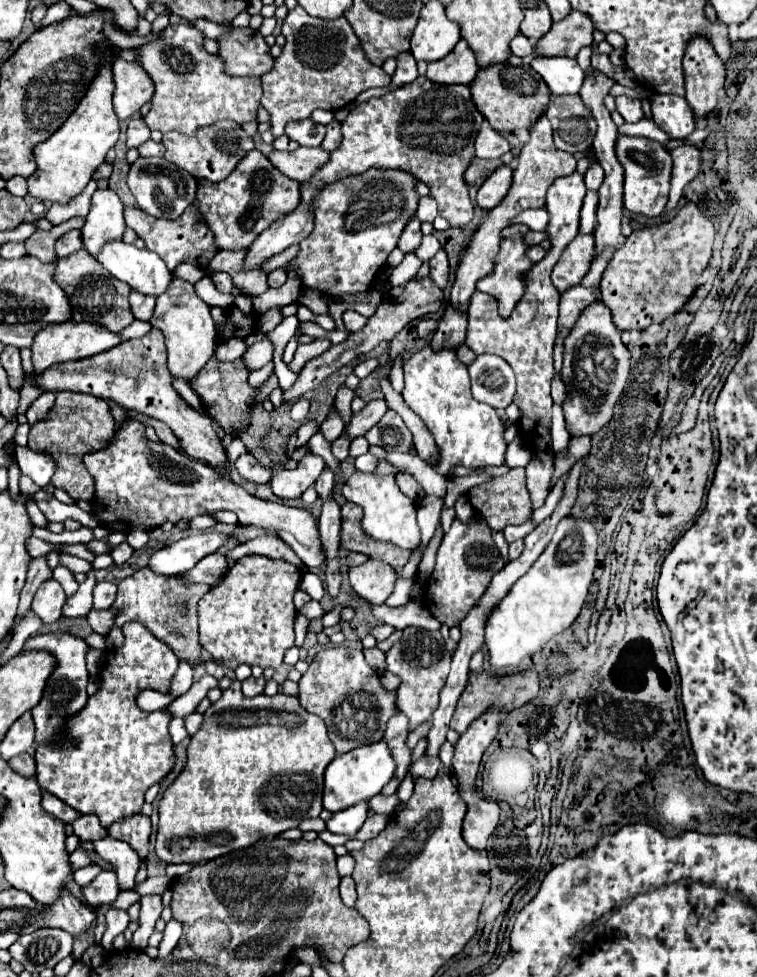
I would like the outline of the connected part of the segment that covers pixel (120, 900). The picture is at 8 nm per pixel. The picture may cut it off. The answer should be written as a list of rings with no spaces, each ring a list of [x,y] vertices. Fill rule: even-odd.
[[[135,890],[120,891],[111,907],[127,910],[132,904],[139,902],[140,898]]]

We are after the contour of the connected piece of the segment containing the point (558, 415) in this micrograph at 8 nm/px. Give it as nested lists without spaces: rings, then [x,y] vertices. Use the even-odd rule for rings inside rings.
[[[559,404],[553,406],[553,418],[551,418],[551,446],[555,452],[561,452],[567,448],[569,444],[569,432],[565,428],[565,420],[563,420],[563,410]]]

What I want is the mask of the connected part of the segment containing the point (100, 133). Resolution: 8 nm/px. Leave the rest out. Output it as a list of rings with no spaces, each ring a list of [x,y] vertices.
[[[105,60],[101,64],[95,80],[89,84],[89,90],[75,108],[75,112],[49,140],[35,146],[37,172],[27,182],[29,182],[29,194],[39,202],[65,204],[71,198],[75,198],[93,178],[93,172],[105,162],[105,154],[117,144],[119,120],[111,106],[111,96],[115,88],[111,64],[113,60]]]

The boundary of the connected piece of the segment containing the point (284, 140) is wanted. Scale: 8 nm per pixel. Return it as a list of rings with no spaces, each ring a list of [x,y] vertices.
[[[287,134],[275,138],[275,142],[273,142],[273,148],[275,148],[275,150],[283,150],[283,152],[291,152],[291,150],[295,150],[295,148],[298,147],[299,144],[295,142],[295,140],[291,140]]]

